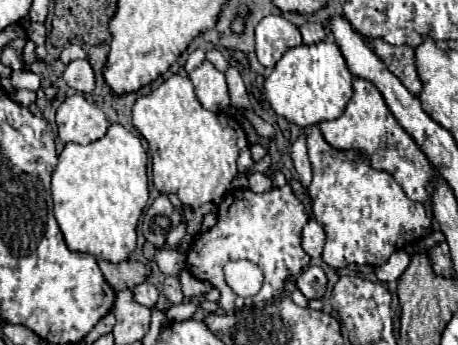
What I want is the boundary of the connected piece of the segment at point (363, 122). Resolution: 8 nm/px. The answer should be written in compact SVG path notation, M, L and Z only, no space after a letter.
M354 78L354 96L350 98L346 110L340 118L322 122L320 130L326 142L330 142L330 146L334 146L336 150L356 150L362 156L370 158L370 166L374 170L390 172L412 200L426 202L430 198L428 180L432 178L434 168L430 166L428 158L420 152L420 148L414 144L414 140L406 134L406 130L396 122L382 94L372 82Z

